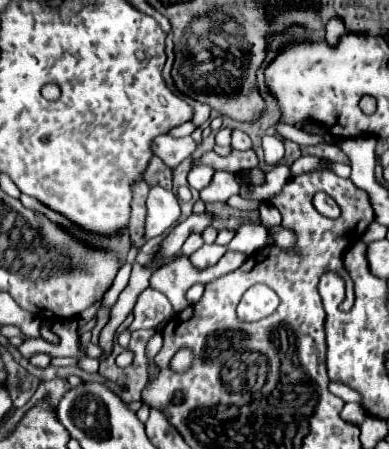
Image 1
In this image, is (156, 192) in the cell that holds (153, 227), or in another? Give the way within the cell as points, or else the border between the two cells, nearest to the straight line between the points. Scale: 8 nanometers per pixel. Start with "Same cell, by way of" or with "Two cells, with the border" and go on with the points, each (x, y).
Same cell, by way of (153, 202)

